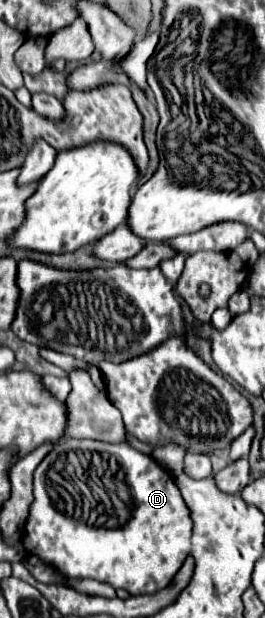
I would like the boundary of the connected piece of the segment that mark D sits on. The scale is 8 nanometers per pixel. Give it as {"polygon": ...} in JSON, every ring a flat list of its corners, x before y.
{"polygon":[[64,439,52,447,52,451,42,459,34,473,34,501,30,503,28,519,24,525,24,537,22,545,28,555,36,555,44,565,56,569,60,577,70,577,70,579,94,579,102,581,108,585,114,585,114,589,124,589,130,595,146,595,146,593,156,593,170,585,178,569,182,567,186,555,190,555,190,537,192,537,192,519,186,503,182,501,180,489,176,485,176,479,172,473,164,473,162,465,154,461,152,457,136,451,130,445,124,443,104,443,104,441,94,441,94,439]]}

